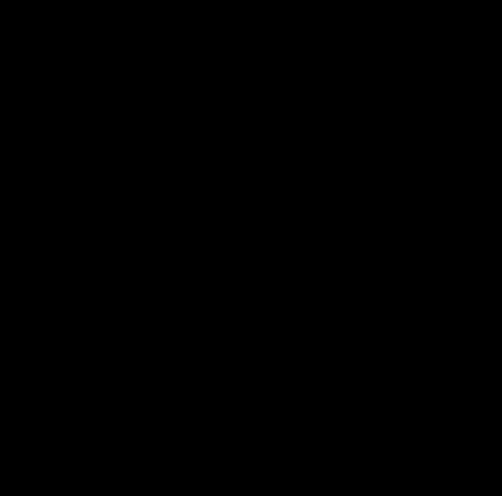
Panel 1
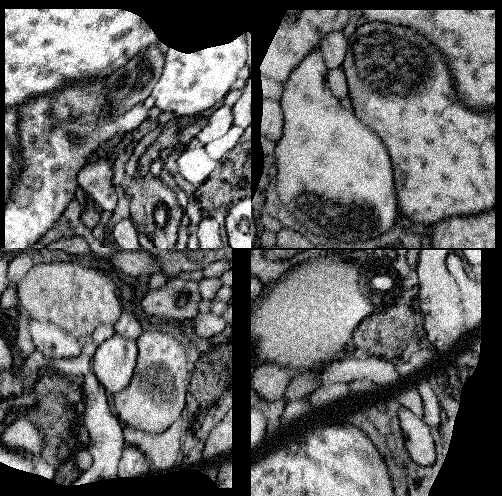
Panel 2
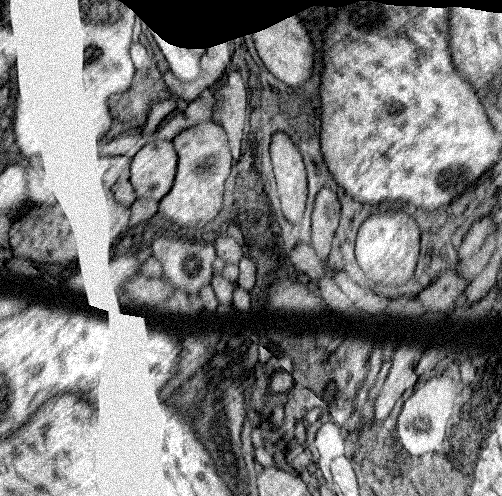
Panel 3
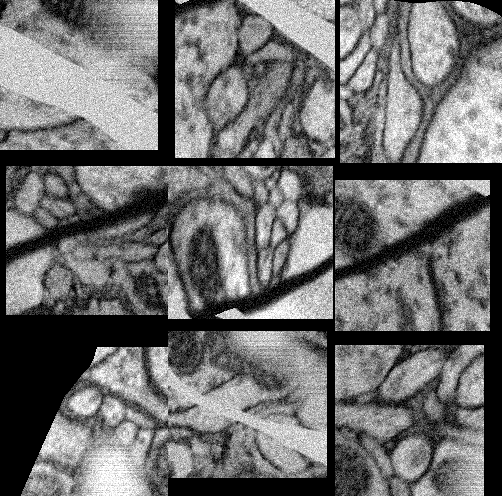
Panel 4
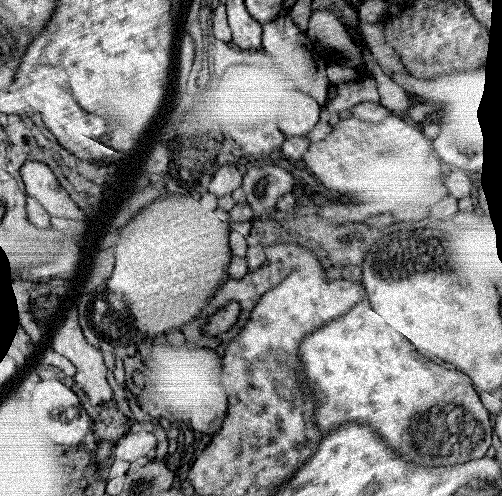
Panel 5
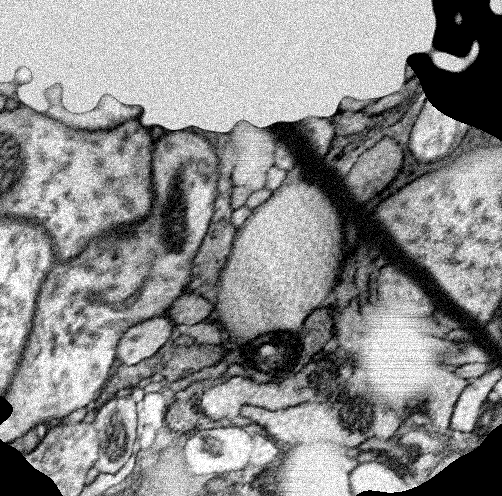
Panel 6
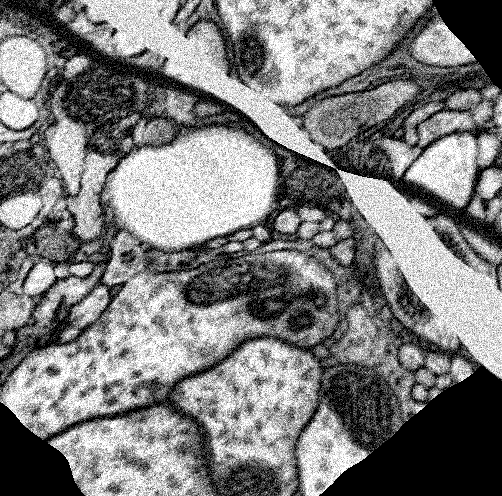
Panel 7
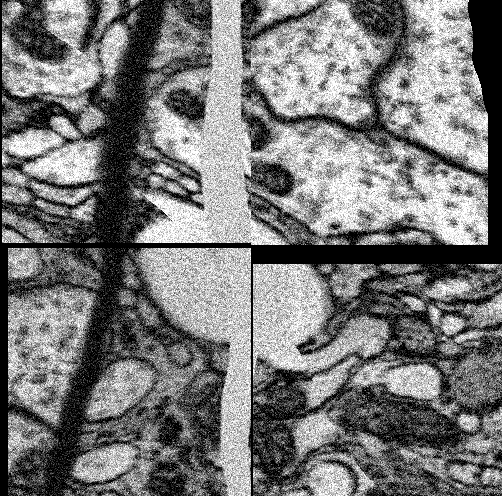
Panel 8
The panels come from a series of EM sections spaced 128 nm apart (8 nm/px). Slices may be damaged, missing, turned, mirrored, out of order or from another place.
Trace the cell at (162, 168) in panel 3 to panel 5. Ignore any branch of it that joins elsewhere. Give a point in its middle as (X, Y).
(298, 113)

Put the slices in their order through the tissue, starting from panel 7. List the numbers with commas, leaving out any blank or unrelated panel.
7, 8, 4, 6, 5, 2, 3

